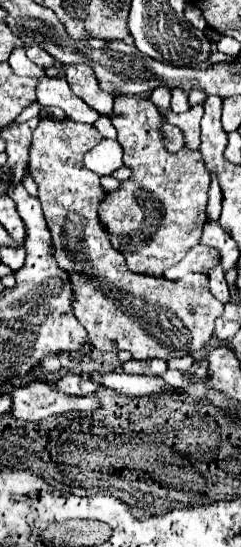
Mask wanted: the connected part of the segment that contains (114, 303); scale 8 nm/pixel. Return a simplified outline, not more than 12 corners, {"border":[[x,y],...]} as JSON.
{"border":[[41,119],[29,171],[101,351],[171,359],[209,343],[209,275],[133,273],[83,165],[101,133]]}

